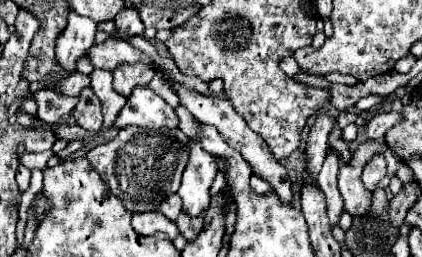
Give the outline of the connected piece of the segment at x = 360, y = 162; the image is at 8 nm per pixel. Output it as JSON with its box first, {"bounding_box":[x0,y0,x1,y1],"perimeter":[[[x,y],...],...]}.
{"bounding_box":[339,140,387,216],"perimeter":[[[365,140],[361,142],[351,160],[347,164],[341,166],[339,170],[339,192],[345,200],[345,210],[351,216],[363,216],[369,210],[371,204],[371,192],[367,192],[367,188],[363,188],[361,182],[361,172],[367,164],[367,160],[371,156],[375,156],[379,152],[379,148],[387,150],[387,142],[385,140]]]}

